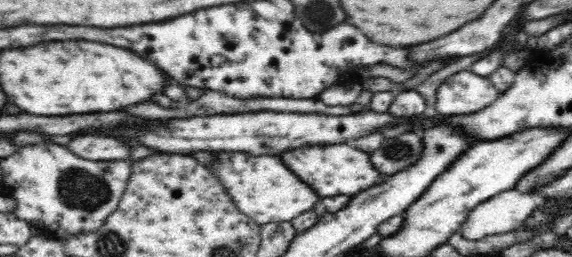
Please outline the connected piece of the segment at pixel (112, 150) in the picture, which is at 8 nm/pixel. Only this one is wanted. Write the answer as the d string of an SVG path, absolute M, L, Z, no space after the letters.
M79 136L73 138L67 146L75 155L93 161L127 160L131 149L115 138L103 136Z

